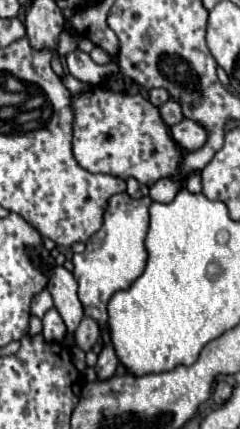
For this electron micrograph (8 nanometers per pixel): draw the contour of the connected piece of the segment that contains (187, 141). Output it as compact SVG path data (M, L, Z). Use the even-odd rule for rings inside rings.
M183 119L181 123L171 127L171 137L179 147L193 151L205 143L205 129L191 119Z

